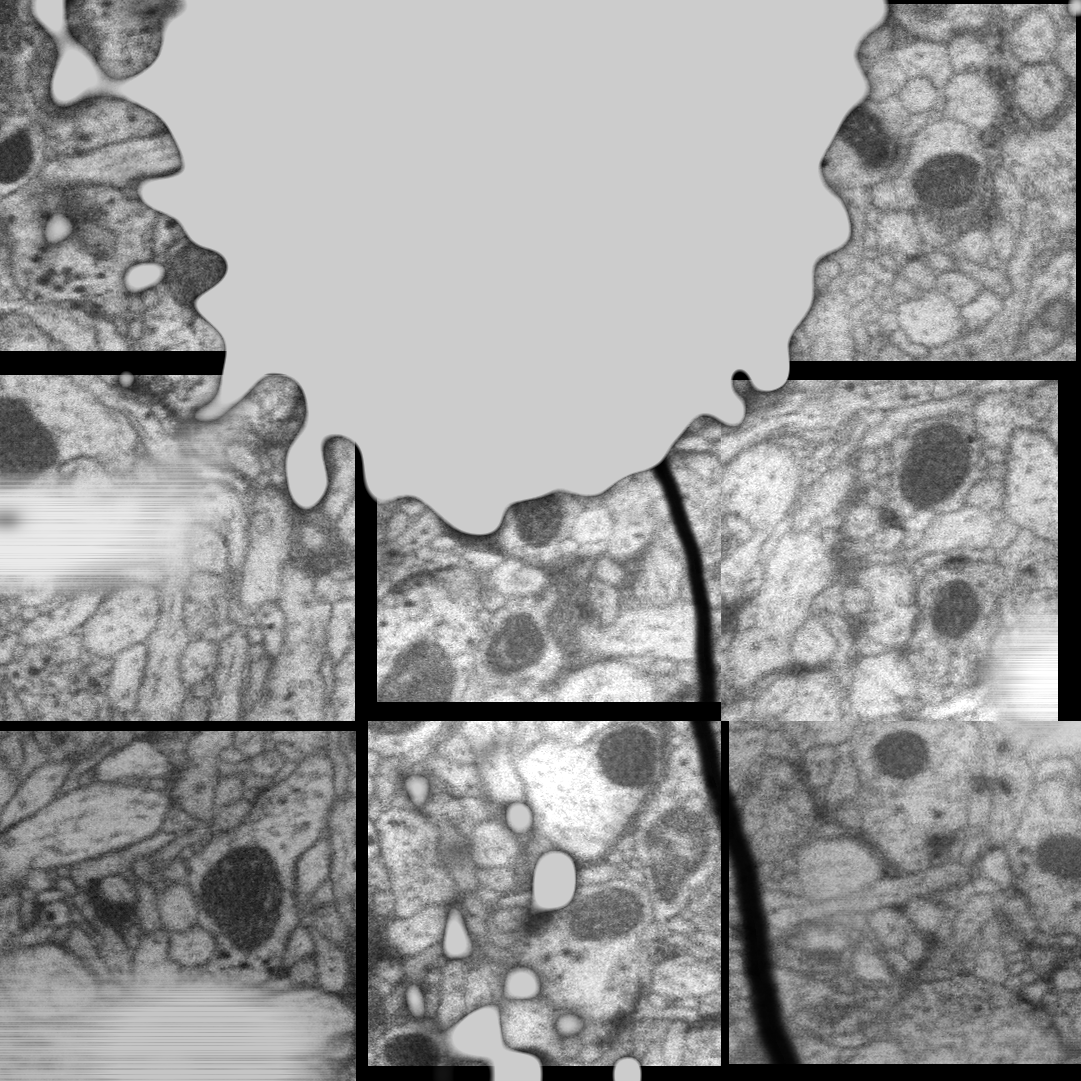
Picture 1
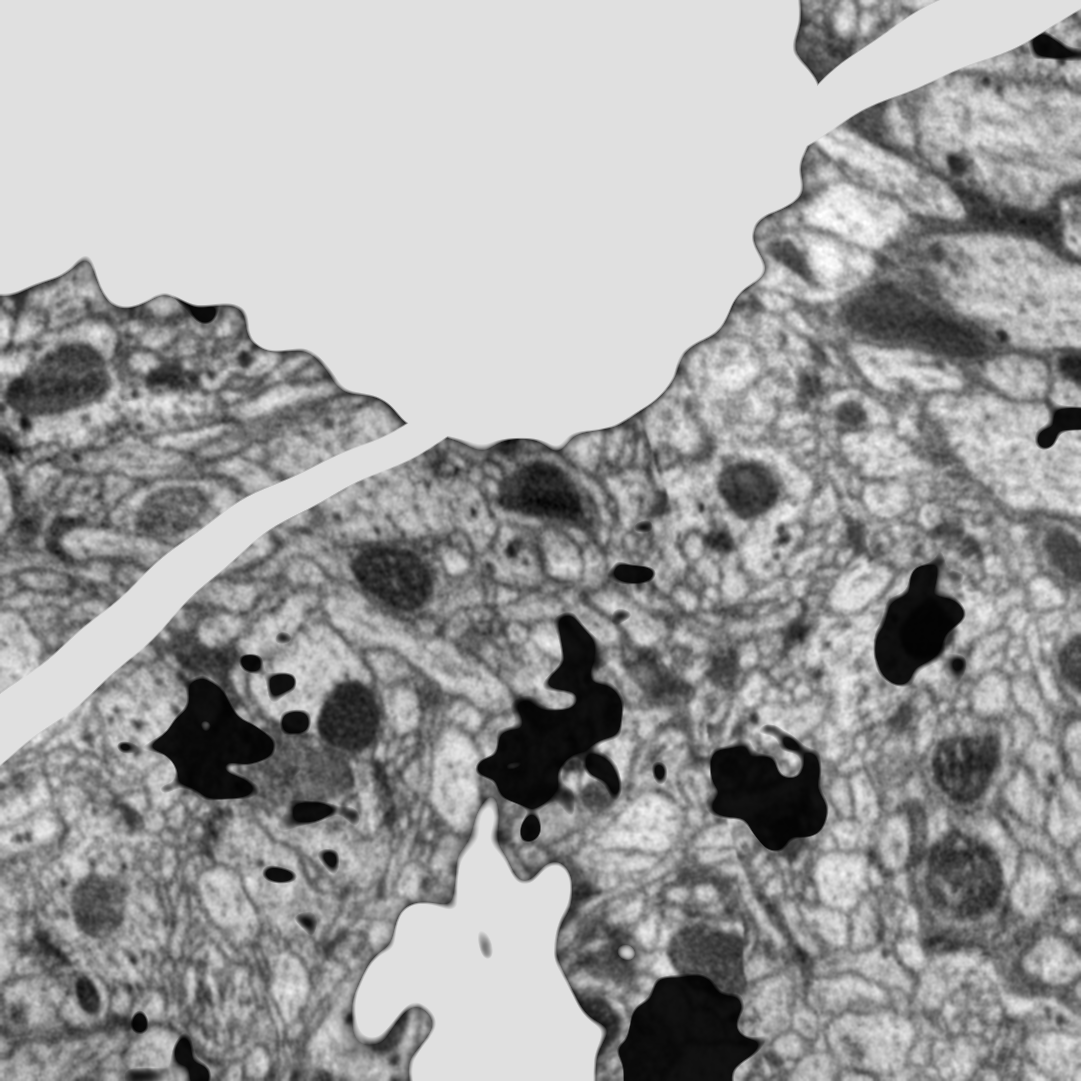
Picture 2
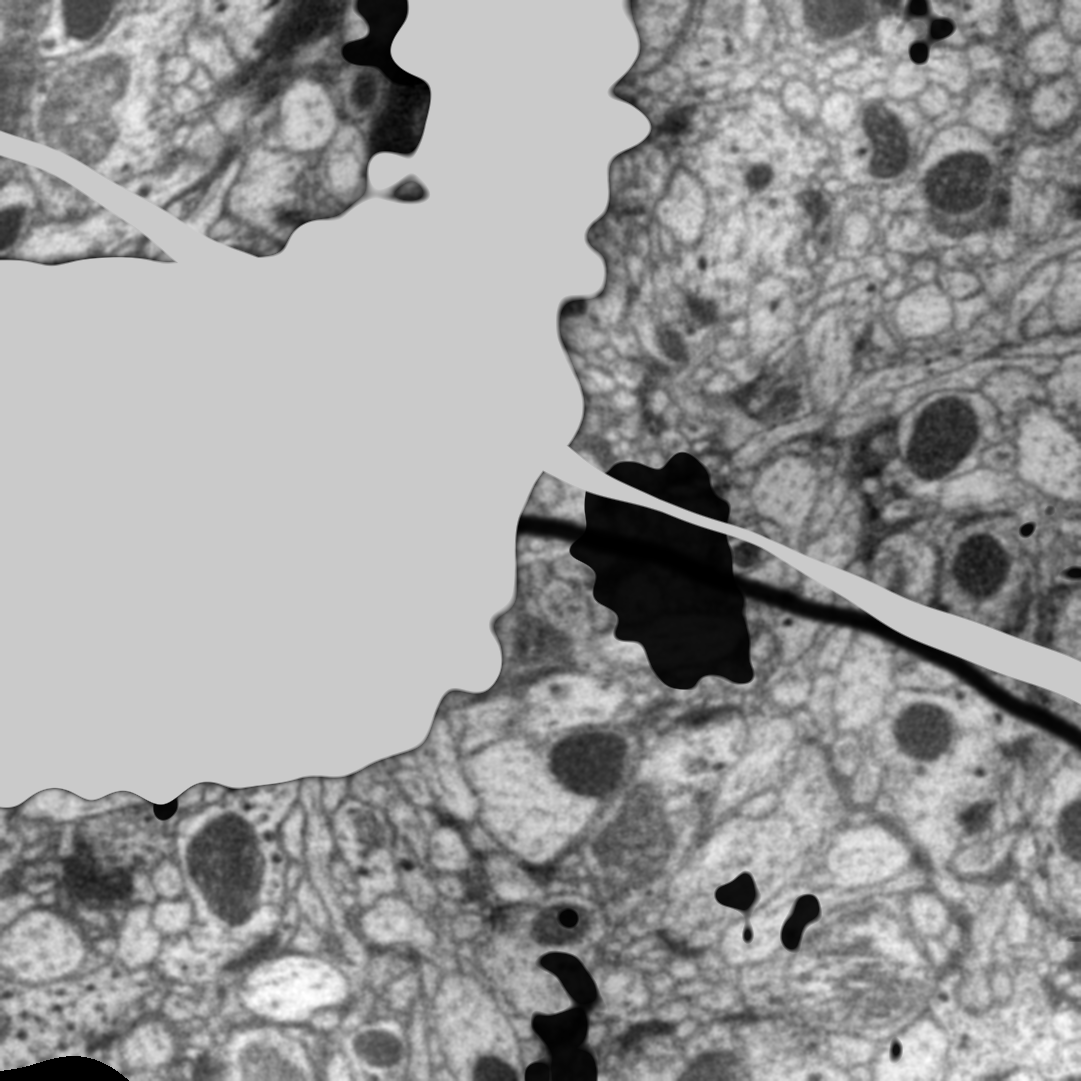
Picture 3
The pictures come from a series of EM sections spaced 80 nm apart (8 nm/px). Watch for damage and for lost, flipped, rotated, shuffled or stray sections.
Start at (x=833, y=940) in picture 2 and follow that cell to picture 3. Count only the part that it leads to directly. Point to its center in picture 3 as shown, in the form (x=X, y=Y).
(x=969, y=309)

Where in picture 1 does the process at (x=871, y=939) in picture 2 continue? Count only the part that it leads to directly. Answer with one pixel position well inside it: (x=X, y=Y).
(x=962, y=288)

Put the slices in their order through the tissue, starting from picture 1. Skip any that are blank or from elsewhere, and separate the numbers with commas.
1, 3, 2

